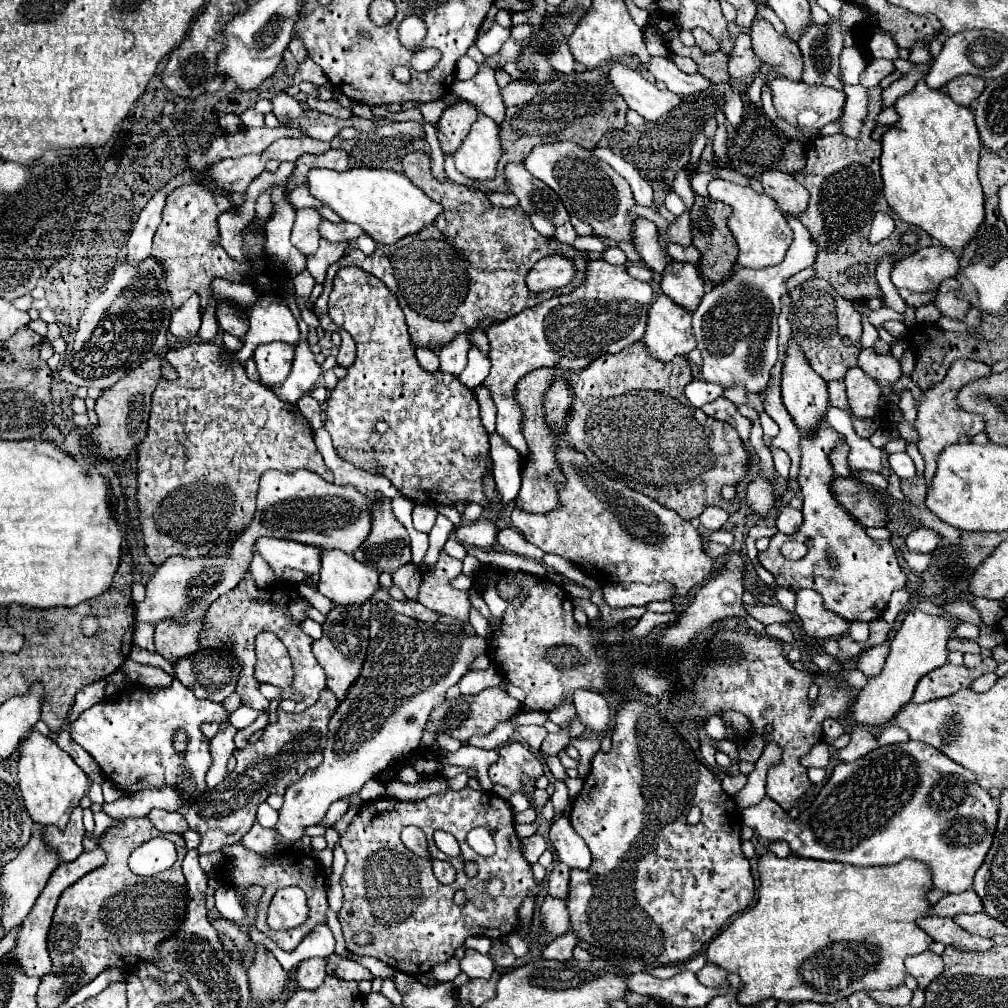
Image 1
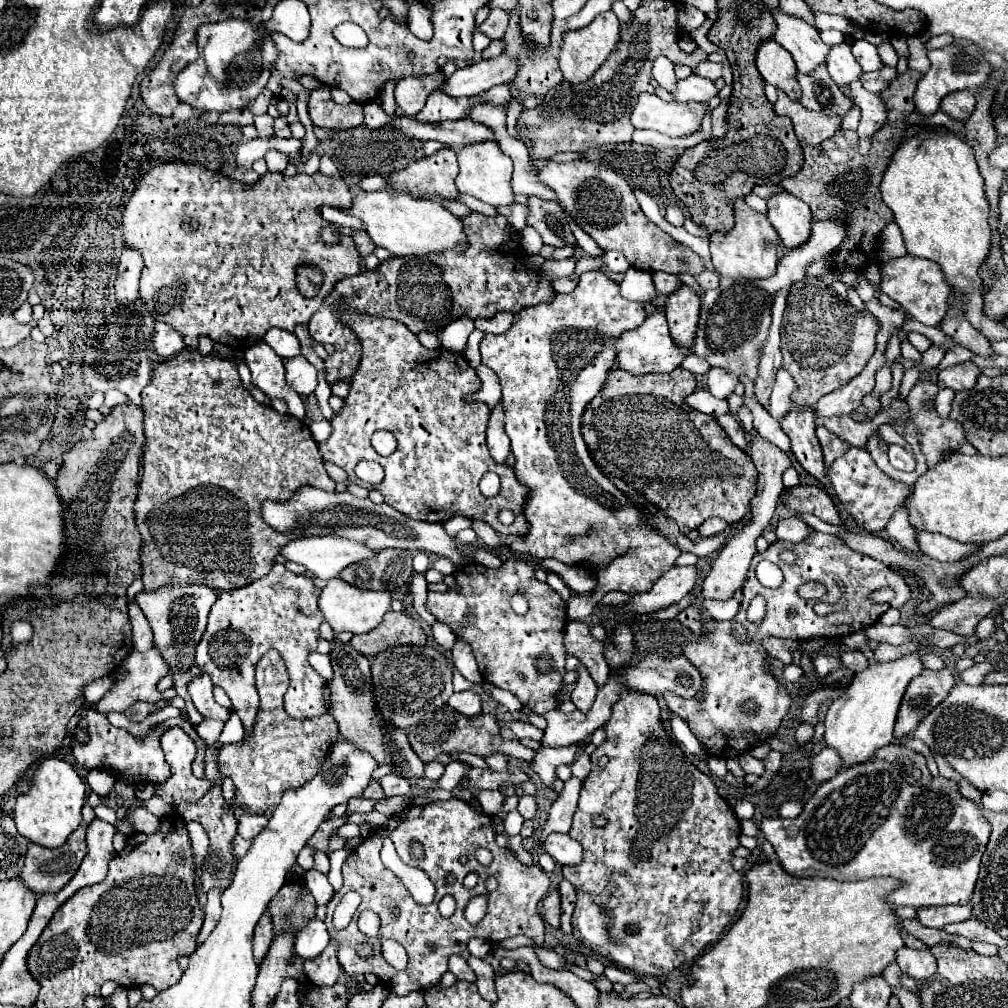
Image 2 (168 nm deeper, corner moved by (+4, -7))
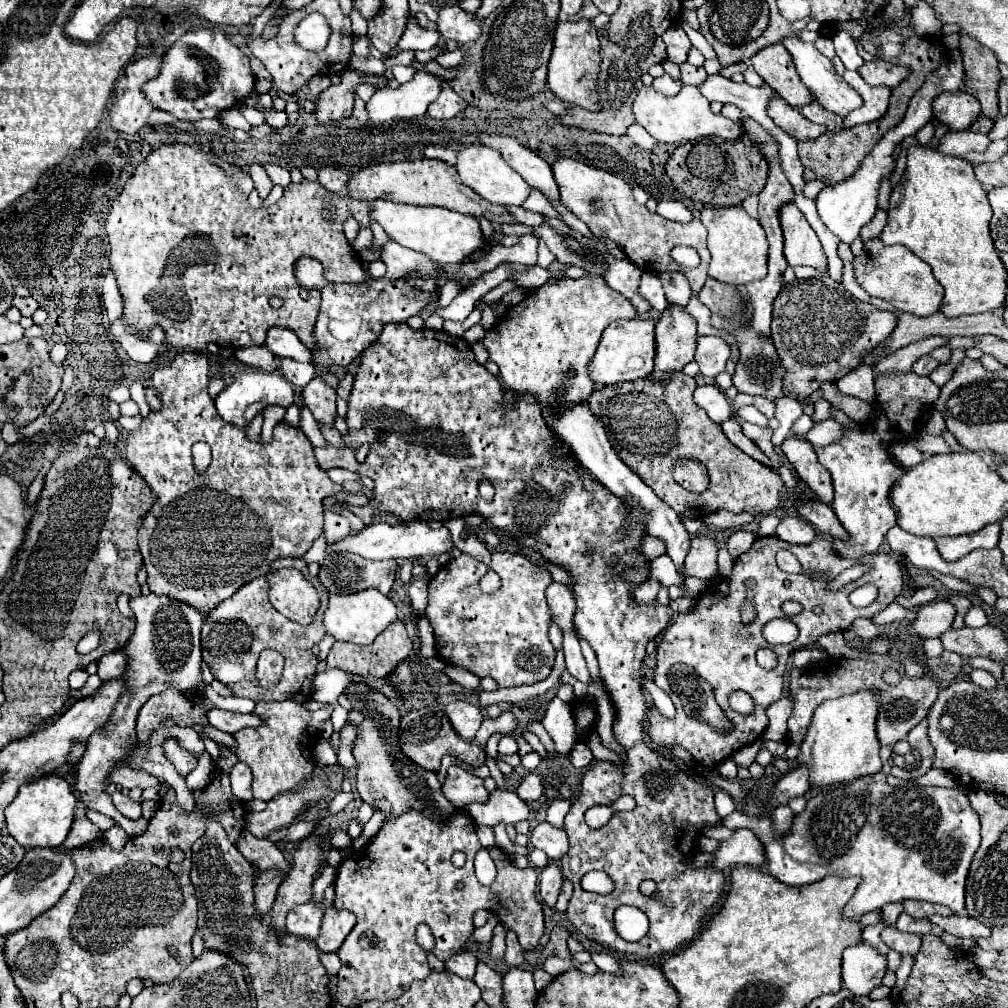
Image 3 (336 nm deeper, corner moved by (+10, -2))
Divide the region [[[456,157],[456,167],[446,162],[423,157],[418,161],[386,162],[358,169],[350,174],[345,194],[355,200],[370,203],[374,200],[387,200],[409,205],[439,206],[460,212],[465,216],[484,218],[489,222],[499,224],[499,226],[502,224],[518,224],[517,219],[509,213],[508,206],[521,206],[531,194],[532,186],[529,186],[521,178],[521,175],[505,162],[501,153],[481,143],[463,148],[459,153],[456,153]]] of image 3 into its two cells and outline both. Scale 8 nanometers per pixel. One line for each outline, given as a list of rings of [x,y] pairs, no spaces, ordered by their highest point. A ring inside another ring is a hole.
[[[481,143],[463,148],[456,153],[456,170],[459,179],[465,186],[469,186],[473,192],[492,202],[508,206],[521,206],[531,194],[532,186],[529,186],[505,160],[502,154],[494,148],[489,148]]]
[[[423,157],[418,161],[386,162],[358,169],[350,174],[345,194],[355,200],[370,203],[374,200],[387,200],[409,205],[439,206],[460,212],[465,216],[484,218],[499,226],[518,224],[517,219],[509,213],[508,207],[488,202],[473,192],[469,186],[465,186],[459,179],[456,167],[430,158]]]

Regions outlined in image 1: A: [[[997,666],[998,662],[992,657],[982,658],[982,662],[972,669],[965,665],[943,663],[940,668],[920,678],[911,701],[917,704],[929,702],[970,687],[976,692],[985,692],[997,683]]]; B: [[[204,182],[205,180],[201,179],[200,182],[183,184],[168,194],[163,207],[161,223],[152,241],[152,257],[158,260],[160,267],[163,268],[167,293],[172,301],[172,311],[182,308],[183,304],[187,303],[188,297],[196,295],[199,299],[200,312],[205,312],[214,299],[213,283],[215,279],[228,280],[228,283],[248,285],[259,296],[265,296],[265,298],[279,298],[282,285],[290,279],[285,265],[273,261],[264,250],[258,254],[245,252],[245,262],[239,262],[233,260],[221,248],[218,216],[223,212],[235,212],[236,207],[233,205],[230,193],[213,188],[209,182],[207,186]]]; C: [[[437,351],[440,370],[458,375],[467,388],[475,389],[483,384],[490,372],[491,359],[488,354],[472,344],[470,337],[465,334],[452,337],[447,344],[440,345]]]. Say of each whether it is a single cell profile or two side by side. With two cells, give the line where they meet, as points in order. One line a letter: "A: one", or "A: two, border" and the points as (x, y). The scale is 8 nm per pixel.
A: two, border (994, 672), (982, 673), (970, 686)
B: one
C: two, border (472, 344), (467, 350), (466, 363), (458, 375)

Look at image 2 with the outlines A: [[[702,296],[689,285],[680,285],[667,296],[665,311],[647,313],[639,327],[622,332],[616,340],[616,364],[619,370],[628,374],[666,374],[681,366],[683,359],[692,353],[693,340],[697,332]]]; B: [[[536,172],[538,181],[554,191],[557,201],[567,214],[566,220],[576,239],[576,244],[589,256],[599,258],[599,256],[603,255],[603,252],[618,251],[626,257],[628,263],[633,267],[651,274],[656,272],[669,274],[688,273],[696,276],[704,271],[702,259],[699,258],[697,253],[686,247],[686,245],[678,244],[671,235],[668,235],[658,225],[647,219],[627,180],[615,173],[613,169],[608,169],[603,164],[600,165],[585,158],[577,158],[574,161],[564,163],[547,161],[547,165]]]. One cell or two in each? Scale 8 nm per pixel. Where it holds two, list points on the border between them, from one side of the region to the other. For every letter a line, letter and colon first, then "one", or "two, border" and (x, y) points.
A: two, border (664, 312), (670, 336), (680, 346), (686, 346), (690, 349)
B: two, border (567, 214), (586, 232), (603, 251)

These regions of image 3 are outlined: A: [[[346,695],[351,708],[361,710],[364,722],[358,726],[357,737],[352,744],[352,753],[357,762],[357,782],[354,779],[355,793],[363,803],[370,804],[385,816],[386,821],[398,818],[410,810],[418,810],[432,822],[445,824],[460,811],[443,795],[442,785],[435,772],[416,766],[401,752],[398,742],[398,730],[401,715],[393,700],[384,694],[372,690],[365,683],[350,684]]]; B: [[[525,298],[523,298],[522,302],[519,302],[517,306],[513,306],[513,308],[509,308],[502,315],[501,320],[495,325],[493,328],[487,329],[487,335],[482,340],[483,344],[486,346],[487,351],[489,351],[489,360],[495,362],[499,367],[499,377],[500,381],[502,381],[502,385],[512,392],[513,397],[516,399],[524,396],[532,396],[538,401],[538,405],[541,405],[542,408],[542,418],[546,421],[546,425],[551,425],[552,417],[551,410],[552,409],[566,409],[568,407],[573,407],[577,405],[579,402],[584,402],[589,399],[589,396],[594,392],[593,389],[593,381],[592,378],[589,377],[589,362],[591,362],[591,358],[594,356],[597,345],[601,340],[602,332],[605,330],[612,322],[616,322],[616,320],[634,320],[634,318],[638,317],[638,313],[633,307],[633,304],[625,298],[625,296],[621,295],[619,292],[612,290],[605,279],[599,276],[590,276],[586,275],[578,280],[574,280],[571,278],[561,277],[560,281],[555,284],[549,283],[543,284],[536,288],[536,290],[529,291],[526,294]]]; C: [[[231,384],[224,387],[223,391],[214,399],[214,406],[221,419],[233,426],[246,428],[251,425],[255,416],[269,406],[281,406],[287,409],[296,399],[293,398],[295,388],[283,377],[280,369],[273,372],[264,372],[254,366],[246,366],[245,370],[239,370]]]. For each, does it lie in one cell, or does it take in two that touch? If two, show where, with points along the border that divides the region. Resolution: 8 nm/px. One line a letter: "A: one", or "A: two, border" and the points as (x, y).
A: one
B: one
C: one

